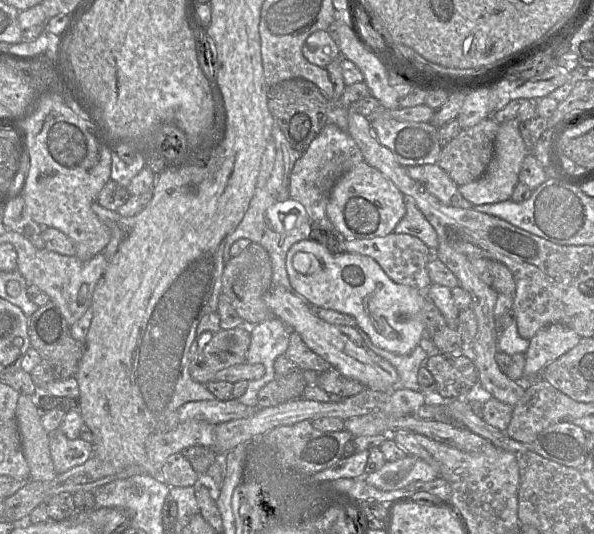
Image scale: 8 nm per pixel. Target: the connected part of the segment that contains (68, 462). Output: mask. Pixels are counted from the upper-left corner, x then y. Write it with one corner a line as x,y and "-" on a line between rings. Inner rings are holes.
59,429
49,434
49,449
57,475
85,463
93,456
92,443
82,438
70,440

